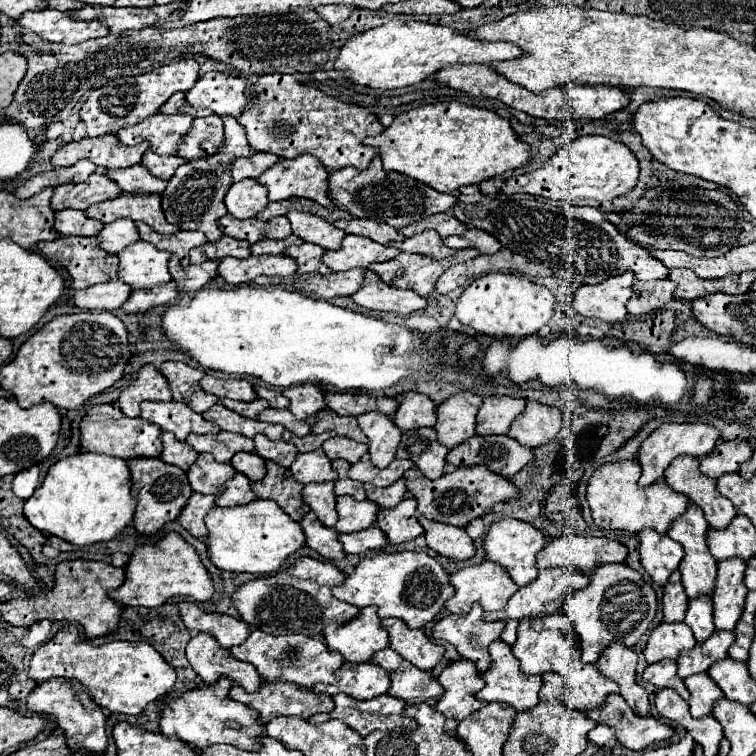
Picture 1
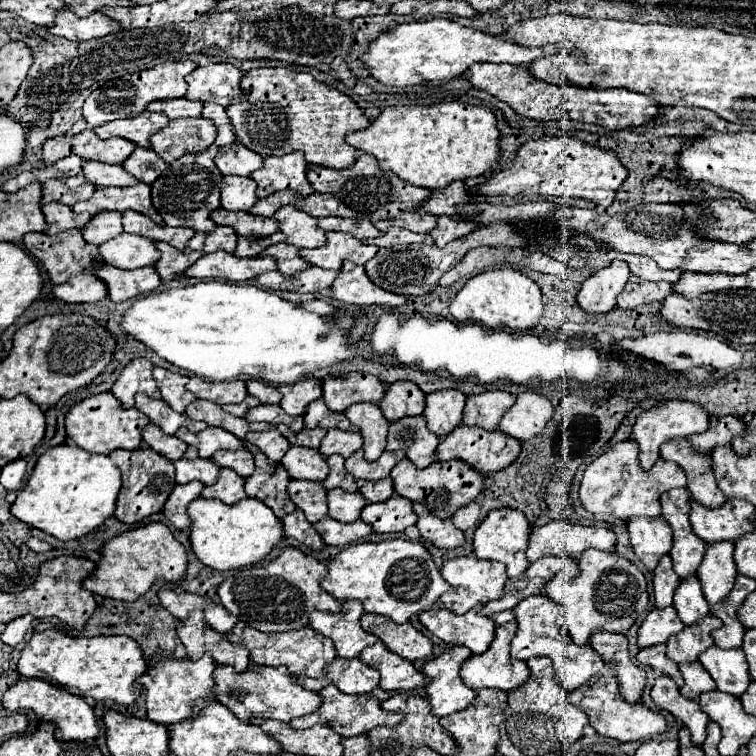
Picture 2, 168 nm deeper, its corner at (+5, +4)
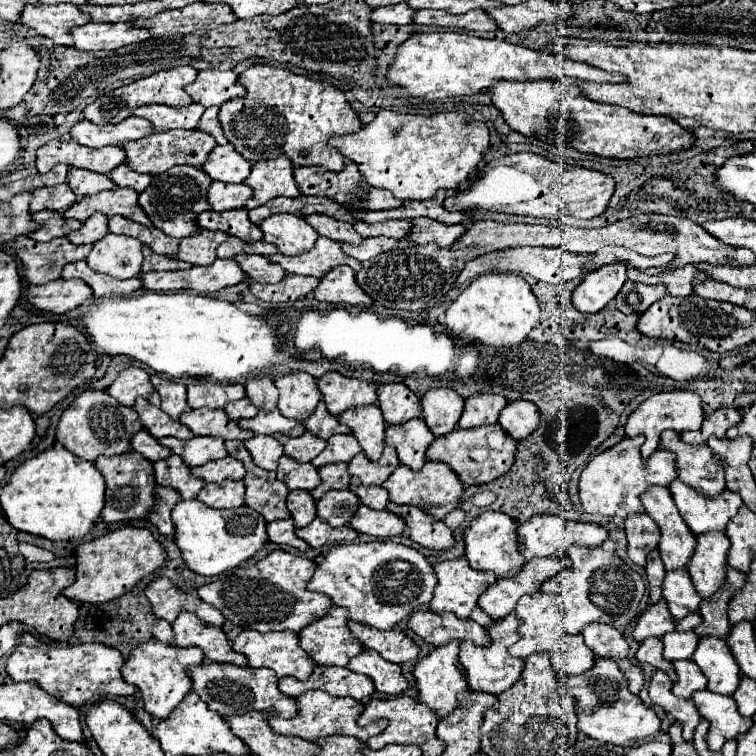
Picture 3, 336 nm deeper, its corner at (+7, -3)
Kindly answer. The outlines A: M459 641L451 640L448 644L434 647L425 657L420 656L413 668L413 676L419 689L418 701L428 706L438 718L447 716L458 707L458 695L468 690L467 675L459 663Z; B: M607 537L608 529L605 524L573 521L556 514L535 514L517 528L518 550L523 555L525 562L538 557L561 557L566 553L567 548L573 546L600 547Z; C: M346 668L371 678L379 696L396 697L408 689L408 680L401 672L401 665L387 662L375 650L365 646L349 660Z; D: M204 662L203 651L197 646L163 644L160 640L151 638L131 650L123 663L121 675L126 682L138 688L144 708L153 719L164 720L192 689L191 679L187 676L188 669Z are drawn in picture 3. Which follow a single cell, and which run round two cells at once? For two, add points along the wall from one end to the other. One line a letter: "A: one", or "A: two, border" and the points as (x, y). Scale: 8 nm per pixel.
A: one
B: one
C: one
D: one

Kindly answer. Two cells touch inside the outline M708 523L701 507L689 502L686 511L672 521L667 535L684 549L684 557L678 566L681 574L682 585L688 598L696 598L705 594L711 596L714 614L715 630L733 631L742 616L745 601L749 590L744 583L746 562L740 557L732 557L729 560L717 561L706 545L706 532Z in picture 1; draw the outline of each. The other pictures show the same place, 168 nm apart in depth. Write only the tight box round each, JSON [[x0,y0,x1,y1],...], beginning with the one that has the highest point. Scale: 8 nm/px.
[[668,502,718,598],[711,557,749,631]]

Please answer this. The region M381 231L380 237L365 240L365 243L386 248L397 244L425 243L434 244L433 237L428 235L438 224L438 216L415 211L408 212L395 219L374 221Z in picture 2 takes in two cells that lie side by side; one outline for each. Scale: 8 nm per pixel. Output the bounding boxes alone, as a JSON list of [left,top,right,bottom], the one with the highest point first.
[[374,211,438,234],[365,227,434,248]]

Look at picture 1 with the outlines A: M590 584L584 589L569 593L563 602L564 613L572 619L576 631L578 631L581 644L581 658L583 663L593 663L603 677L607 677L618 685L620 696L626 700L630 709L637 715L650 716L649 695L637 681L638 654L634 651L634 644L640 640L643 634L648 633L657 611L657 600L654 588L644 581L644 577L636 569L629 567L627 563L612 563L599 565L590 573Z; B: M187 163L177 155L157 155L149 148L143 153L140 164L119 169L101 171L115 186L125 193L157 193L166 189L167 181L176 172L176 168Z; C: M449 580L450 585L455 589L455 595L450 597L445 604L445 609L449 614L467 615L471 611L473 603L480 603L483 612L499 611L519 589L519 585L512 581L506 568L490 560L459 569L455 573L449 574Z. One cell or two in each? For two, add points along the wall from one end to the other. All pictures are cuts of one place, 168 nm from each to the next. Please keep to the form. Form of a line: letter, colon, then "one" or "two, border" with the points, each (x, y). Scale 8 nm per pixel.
A: two, border (632, 648), (615, 639), (600, 652), (595, 664)
B: two, border (140, 164), (145, 166), (155, 176), (166, 181)
C: one

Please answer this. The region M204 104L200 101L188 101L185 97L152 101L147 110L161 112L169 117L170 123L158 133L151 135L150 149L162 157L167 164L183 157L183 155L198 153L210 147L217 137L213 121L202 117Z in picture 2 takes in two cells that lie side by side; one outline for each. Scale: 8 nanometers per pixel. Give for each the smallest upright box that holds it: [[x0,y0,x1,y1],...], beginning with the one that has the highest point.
[[147,97,204,120],[150,117,217,164]]

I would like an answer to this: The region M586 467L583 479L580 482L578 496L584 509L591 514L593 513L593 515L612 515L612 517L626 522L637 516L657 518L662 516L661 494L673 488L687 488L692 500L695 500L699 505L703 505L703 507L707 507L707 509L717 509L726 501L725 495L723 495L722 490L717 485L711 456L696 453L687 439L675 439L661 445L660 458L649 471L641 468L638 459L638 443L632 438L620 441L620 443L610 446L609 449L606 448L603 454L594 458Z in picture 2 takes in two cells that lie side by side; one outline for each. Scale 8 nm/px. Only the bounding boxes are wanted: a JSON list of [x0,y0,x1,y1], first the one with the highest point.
[[578,438,686,522],[660,439,726,509]]

